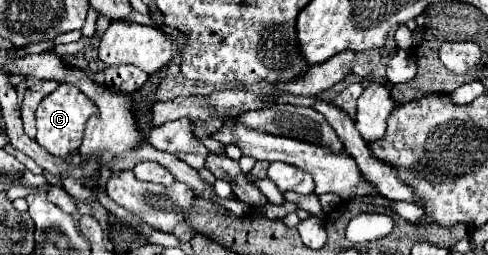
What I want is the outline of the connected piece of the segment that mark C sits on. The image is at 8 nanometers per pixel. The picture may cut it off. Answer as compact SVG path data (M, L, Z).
M61 83L37 107L37 115L35 115L35 119L37 119L37 137L35 139L51 155L69 157L75 149L79 149L81 139L83 139L83 131L85 131L85 123L93 115L97 115L97 109L93 105L93 101L87 95L83 95L75 85Z

